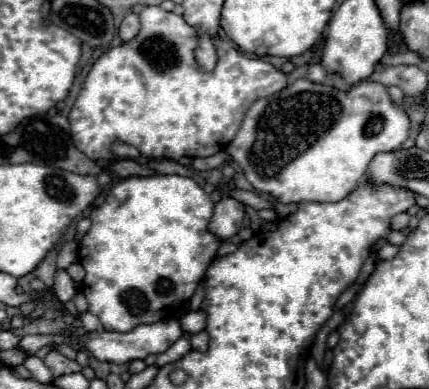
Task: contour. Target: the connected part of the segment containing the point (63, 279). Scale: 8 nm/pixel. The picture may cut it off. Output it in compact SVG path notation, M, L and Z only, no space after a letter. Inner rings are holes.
M59 270L59 272L57 272L55 284L53 284L53 292L55 292L55 296L59 298L59 302L63 302L63 304L75 298L75 294L77 294L75 284L73 284L73 280L69 278L69 274L67 274L65 270Z

